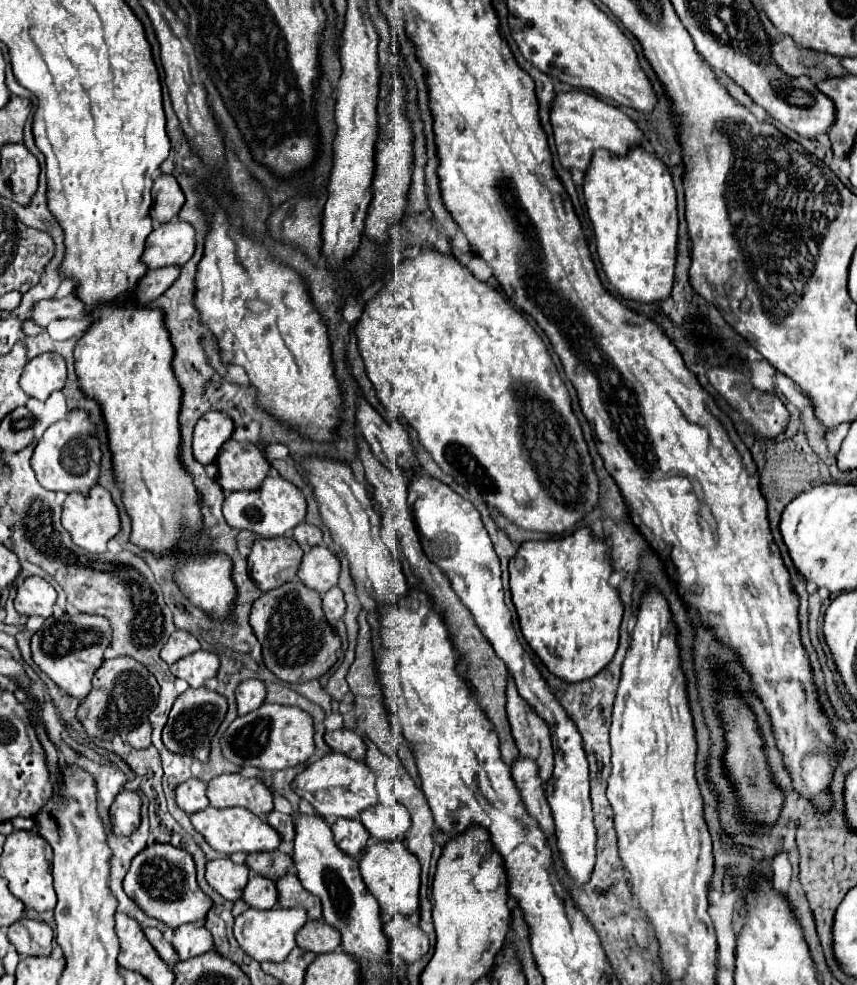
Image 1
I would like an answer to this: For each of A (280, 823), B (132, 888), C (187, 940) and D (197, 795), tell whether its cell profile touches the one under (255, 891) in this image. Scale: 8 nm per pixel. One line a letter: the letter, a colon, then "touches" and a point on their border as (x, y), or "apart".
A: apart
B: apart
C: apart
D: apart

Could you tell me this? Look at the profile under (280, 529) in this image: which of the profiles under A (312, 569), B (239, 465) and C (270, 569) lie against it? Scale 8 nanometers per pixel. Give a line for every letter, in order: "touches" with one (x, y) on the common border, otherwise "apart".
A: apart
B: touches (250, 489)
C: touches (274, 536)

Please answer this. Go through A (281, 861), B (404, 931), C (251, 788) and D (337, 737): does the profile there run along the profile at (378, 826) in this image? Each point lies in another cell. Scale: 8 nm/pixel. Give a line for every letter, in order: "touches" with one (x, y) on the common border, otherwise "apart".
A: apart
B: apart
C: apart
D: apart

